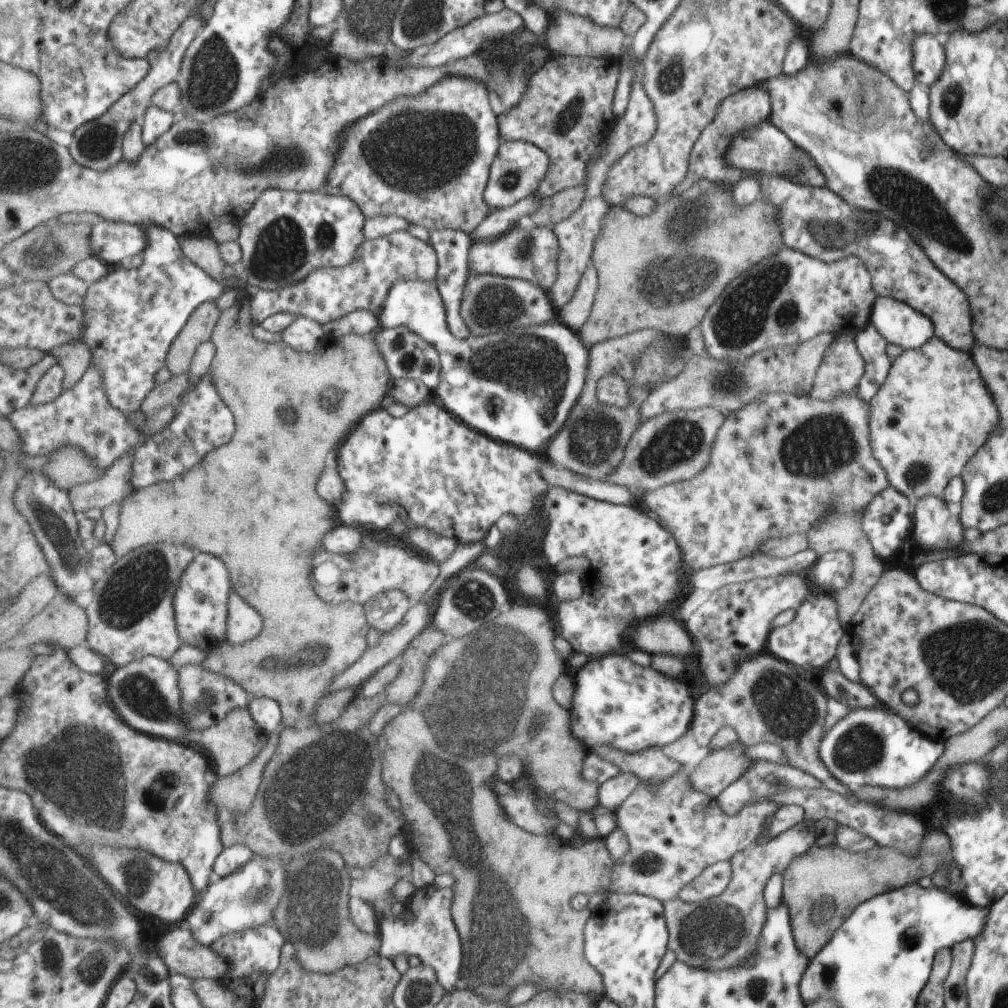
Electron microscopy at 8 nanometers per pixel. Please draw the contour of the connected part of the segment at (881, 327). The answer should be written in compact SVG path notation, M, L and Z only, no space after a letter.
M877 296L872 304L871 318L867 322L875 327L887 343L900 346L902 349L923 347L935 334L935 328L928 317L891 297Z

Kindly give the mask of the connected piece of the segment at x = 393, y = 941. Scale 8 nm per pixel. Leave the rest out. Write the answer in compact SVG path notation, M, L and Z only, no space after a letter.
M432 884L418 890L410 900L408 909L412 916L407 921L397 919L390 912L381 922L382 949L384 957L394 960L399 954L417 956L421 962L435 969L441 986L447 993L455 991L455 982L465 977L467 954L464 942L452 915L454 891L452 887L435 888Z

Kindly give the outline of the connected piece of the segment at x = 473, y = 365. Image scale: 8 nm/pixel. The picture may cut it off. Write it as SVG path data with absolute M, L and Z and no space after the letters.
M401 279L392 288L387 306L379 314L379 319L383 328L406 327L439 351L442 375L435 393L454 417L495 440L517 444L543 454L550 440L564 427L584 391L590 368L591 347L587 340L565 323L555 320L525 328L499 330L482 337L472 334L460 339L448 327L446 312L437 282Z

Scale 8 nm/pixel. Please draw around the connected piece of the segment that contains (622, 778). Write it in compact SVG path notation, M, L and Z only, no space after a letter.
M619 773L615 778L609 779L600 785L598 804L616 813L621 803L638 787L640 780L628 773Z

